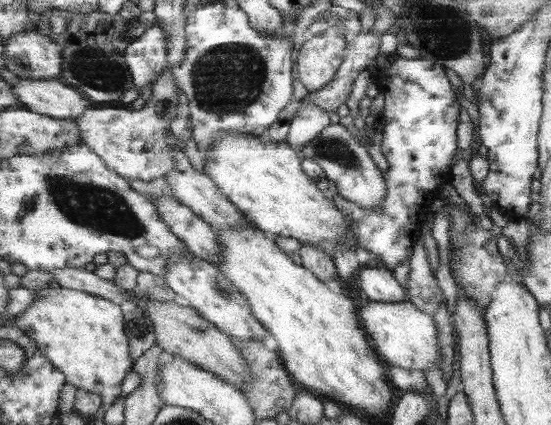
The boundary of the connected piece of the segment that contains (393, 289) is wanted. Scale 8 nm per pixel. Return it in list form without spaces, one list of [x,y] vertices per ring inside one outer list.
[[[379,265],[365,266],[358,276],[360,288],[375,302],[403,302],[405,290],[397,282],[393,271]]]

